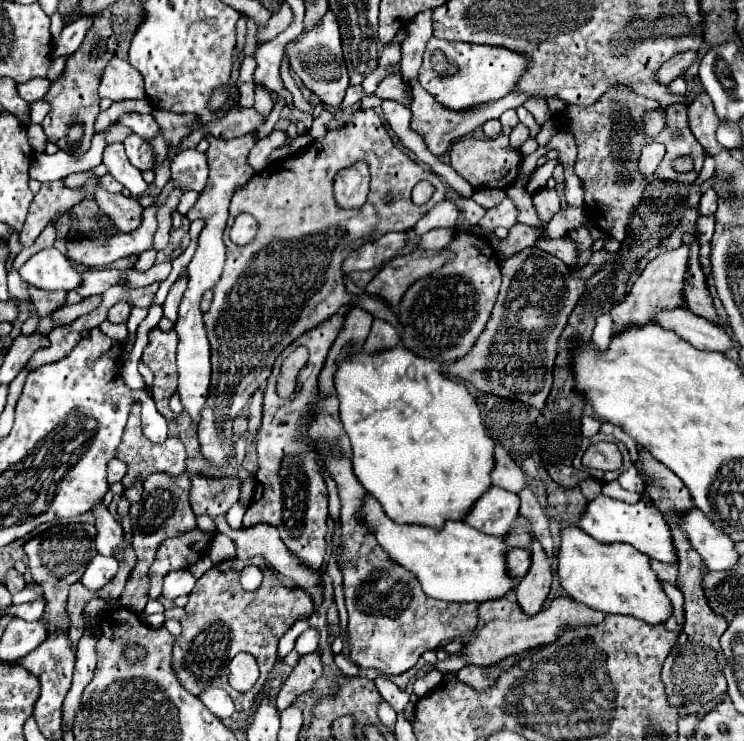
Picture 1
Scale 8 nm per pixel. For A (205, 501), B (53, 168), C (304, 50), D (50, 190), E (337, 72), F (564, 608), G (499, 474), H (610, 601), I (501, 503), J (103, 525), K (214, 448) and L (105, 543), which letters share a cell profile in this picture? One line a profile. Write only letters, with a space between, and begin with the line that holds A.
A
B
C E
D
F
G
H
I
J L
K

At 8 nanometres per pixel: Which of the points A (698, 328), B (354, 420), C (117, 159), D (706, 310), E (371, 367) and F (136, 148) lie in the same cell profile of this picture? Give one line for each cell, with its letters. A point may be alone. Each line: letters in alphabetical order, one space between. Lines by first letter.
A
B E
C
D
F

